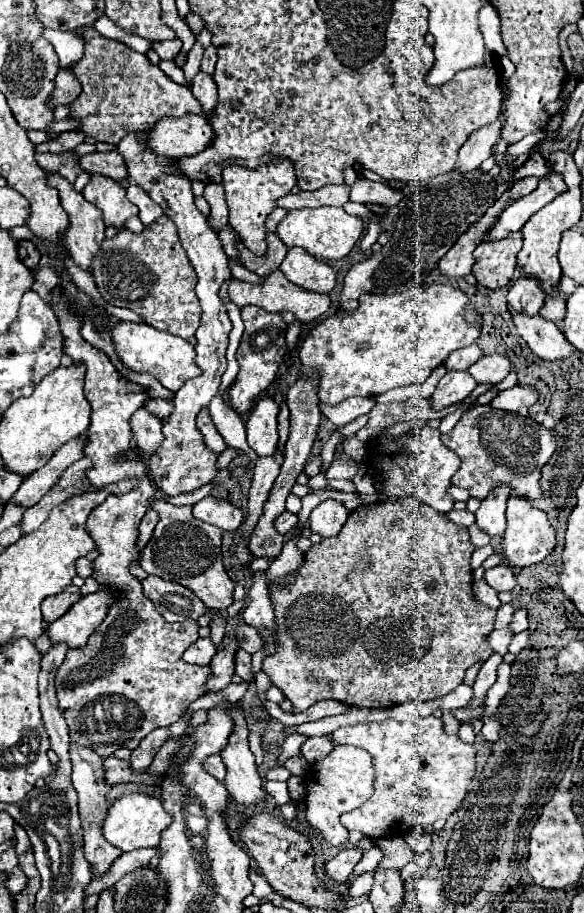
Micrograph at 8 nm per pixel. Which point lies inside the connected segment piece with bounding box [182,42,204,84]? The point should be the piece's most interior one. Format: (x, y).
(194, 56)

